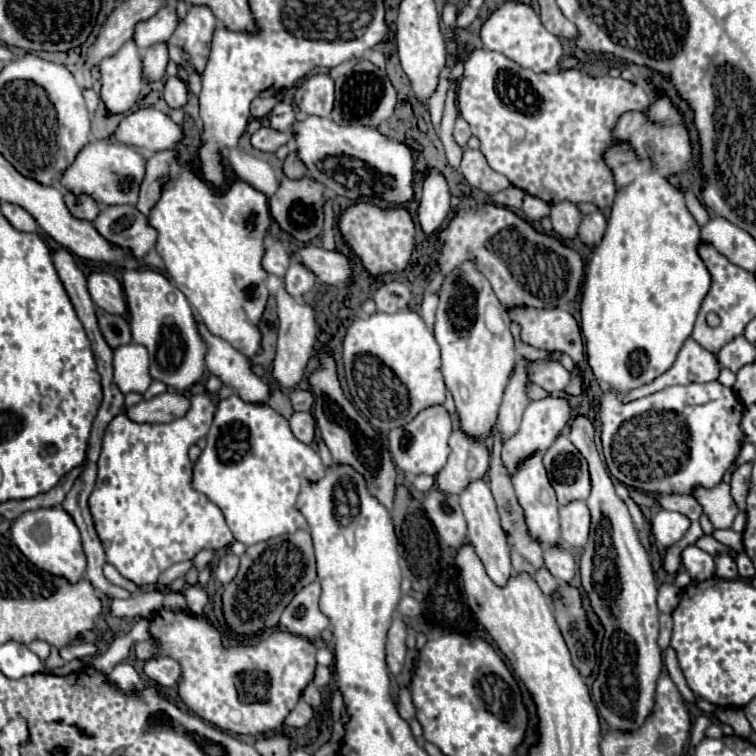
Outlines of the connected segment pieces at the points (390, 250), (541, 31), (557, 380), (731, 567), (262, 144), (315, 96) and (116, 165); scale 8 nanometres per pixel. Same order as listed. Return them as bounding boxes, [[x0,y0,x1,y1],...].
[[340,203,414,275],[480,1,562,73],[526,361,570,393],[716,555,738,579],[252,127,294,151],[294,75,334,117],[60,139,144,205]]

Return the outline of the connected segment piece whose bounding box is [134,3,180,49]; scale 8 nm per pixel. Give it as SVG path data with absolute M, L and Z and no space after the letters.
M170 3L164 9L160 9L152 19L136 25L134 41L140 49L146 49L154 43L168 41L178 25L180 25L180 19L176 15L176 5Z

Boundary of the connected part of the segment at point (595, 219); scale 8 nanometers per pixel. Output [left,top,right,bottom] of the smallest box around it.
[578,211,606,247]

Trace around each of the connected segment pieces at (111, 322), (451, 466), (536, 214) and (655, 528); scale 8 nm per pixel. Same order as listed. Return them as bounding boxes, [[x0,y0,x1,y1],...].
[[98,309,132,349],[436,429,490,495],[522,195,550,221],[652,509,690,547]]

